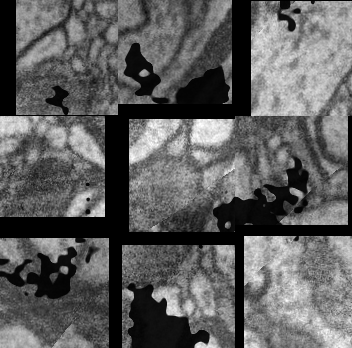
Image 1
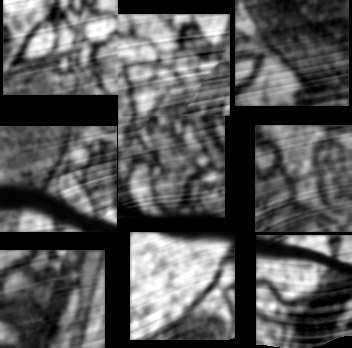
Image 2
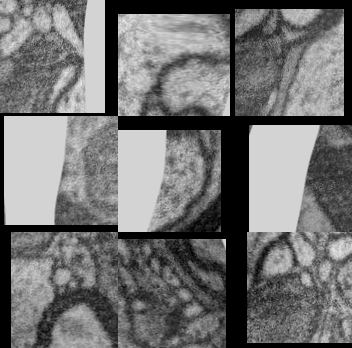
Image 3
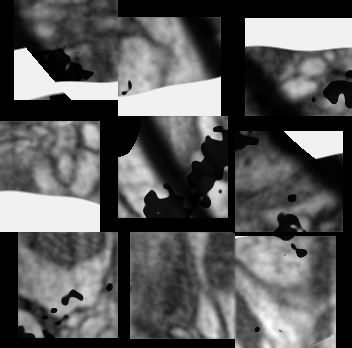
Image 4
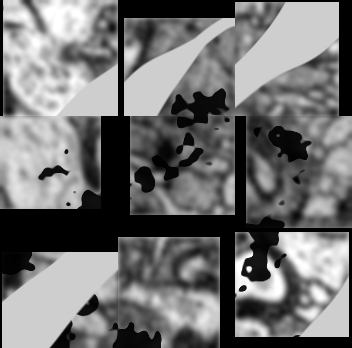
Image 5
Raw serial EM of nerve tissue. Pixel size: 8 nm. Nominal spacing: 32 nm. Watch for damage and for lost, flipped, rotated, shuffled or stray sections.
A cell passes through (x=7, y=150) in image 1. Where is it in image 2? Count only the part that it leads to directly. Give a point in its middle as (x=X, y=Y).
(x=137, y=74)

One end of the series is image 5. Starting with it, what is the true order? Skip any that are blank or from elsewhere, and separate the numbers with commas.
5, 2, 3, 4, 1

